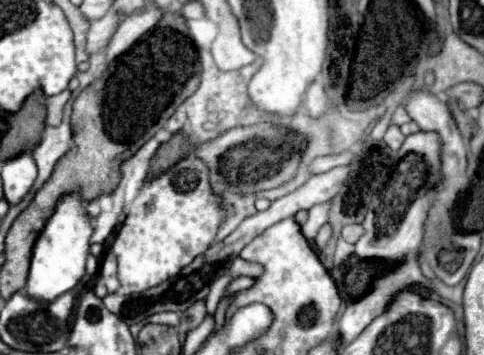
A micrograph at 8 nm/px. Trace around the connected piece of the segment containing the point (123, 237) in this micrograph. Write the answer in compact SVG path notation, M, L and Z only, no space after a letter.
M194 155L178 161L164 175L144 183L112 243L122 285L118 293L140 293L178 275L182 267L210 247L222 219L224 209L218 207L218 197L212 195L208 187L208 169Z

